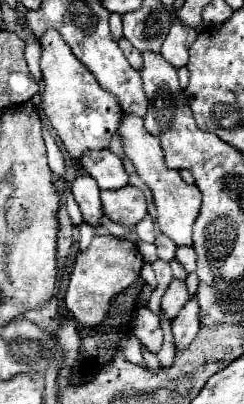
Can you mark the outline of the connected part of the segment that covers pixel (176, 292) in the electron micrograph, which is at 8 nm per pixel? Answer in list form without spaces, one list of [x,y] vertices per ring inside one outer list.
[[[170,282],[168,290],[164,292],[162,300],[160,300],[160,310],[164,312],[164,316],[168,320],[174,320],[178,316],[178,312],[182,310],[182,306],[186,304],[188,300],[188,290],[186,290],[186,284],[184,282]]]

